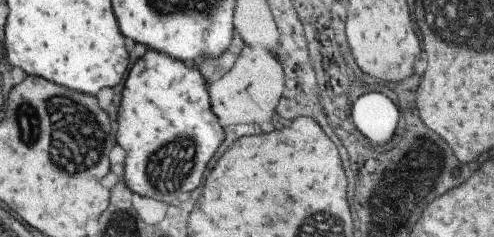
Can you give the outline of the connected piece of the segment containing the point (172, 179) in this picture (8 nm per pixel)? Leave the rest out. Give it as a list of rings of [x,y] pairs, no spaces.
[[[148,48],[144,56],[132,66],[124,82],[121,101],[117,110],[118,144],[126,150],[126,168],[123,180],[138,195],[150,197],[170,205],[178,196],[192,192],[204,178],[208,162],[224,142],[224,130],[212,114],[210,95],[204,84],[203,74],[194,64],[187,65],[169,54]]]

